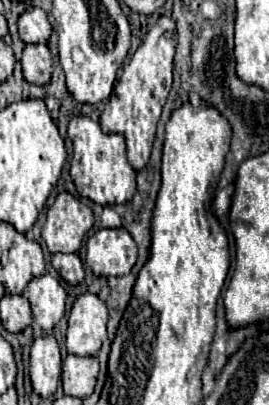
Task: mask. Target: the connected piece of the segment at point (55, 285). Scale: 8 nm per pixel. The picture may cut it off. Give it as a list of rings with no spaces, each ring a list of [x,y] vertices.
[[[48,272],[30,280],[26,288],[26,296],[32,306],[34,322],[42,330],[52,330],[54,324],[64,316],[66,292],[60,286],[60,282]]]

